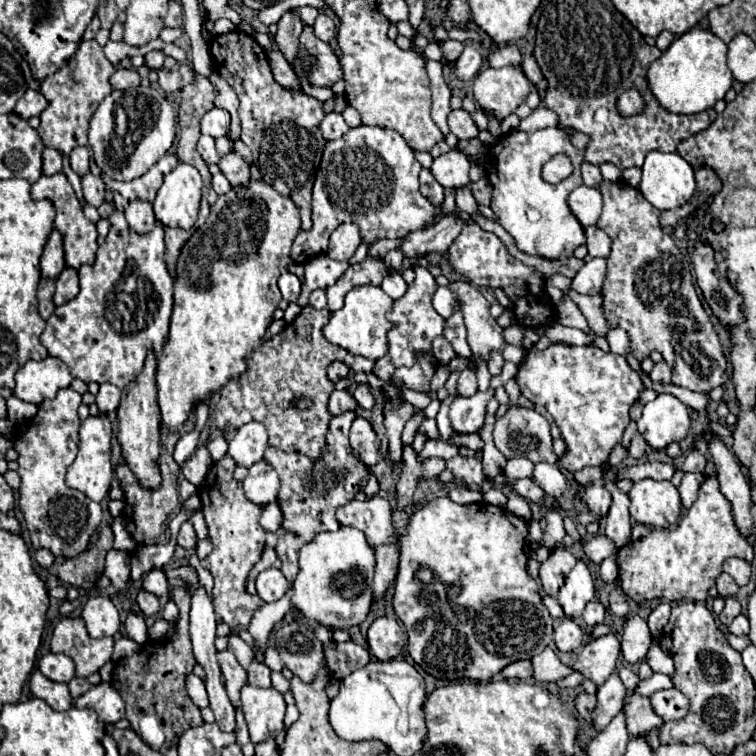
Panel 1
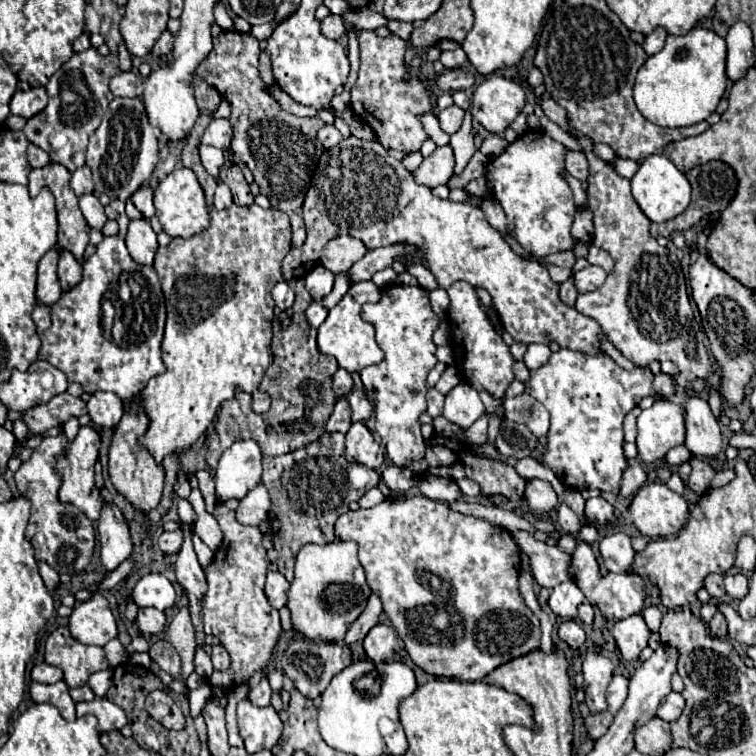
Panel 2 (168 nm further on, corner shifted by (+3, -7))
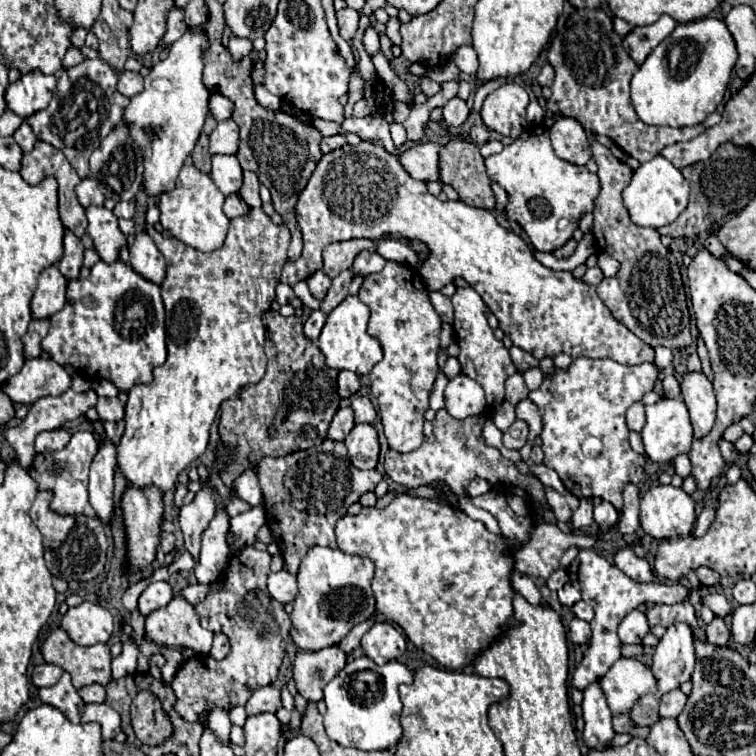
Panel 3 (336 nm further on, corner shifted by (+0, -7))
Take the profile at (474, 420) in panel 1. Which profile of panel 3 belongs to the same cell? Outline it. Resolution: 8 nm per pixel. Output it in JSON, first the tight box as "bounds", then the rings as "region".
{"bounds":[444,373,486,419],"region":[[[464,373],[448,379],[444,399],[446,399],[446,411],[456,419],[466,419],[486,411],[484,389]]]}

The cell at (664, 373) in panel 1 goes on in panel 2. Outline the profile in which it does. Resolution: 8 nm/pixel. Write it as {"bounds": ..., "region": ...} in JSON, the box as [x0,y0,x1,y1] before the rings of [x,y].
{"bounds":[653,373,675,399],"region":[[[659,373],[659,375],[655,375],[655,379],[653,379],[653,389],[655,389],[659,395],[663,395],[665,399],[669,399],[669,397],[673,397],[673,393],[675,393],[675,383],[673,383],[673,379],[671,379],[669,375]]]}

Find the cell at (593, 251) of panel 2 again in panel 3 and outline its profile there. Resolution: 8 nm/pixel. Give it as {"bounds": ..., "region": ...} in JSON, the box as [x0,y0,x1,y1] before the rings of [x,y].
{"bounds":[598,253,620,277],"region":[[[600,253],[598,255],[598,267],[602,269],[604,277],[614,277],[618,273],[618,269],[620,269],[620,263],[614,257],[610,257],[608,253]]]}

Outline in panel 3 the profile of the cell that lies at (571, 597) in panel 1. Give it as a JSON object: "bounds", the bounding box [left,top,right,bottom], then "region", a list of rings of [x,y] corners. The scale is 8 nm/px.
{"bounds":[558,583,580,607],"region":[[[566,583],[566,585],[558,591],[558,599],[560,599],[562,605],[572,607],[576,601],[580,601],[580,591],[578,591],[572,583]]]}

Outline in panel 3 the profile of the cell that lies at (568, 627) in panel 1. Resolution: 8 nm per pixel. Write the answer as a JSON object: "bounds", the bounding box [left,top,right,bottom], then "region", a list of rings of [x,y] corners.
{"bounds":[568,617,590,645],"region":[[[574,617],[570,621],[570,625],[568,625],[568,631],[570,631],[572,643],[576,643],[576,645],[584,645],[584,643],[590,641],[590,625],[586,621],[582,621],[582,619]]]}

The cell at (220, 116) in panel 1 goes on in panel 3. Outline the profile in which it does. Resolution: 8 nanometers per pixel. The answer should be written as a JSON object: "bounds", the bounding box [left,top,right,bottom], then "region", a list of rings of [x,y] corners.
{"bounds":[210,119,238,155],"region":[[[232,119],[220,121],[210,135],[212,155],[236,155],[238,151],[238,127]]]}

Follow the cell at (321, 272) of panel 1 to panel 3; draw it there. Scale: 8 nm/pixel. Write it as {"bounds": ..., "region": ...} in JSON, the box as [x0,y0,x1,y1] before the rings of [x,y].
{"bounds":[308,271,330,301],"region":[[[316,271],[314,275],[310,275],[308,277],[308,287],[310,287],[310,293],[312,293],[312,297],[314,299],[318,299],[318,301],[322,301],[324,299],[324,295],[328,293],[328,289],[330,289],[330,277],[324,273],[324,271]]]}

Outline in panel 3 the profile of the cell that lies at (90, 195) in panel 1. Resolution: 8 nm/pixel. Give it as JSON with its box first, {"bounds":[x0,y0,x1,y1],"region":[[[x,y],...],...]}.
{"bounds":[86,207,126,263],"region":[[[88,207],[88,229],[86,233],[94,241],[94,249],[98,251],[104,263],[114,263],[120,255],[120,249],[126,245],[126,235],[118,227],[118,217],[106,207]]]}

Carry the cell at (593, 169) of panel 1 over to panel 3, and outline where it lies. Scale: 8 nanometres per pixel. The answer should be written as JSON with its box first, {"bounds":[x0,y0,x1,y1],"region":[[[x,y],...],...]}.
{"bounds":[550,119,592,165],"region":[[[556,119],[550,129],[550,141],[554,153],[574,165],[586,165],[592,157],[592,151],[588,147],[588,135],[576,119]]]}

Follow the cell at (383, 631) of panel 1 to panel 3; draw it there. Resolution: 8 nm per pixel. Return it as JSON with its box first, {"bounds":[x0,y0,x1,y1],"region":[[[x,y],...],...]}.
{"bounds":[362,623,406,665],"region":[[[374,623],[362,637],[362,649],[376,665],[384,665],[406,651],[406,639],[394,625]]]}

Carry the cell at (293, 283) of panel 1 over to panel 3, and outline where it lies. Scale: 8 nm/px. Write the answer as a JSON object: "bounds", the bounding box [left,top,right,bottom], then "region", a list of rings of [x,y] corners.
{"bounds":[276,283,294,305],"region":[[[278,283],[276,287],[276,301],[280,305],[286,305],[286,303],[292,303],[294,301],[294,291],[288,283]]]}

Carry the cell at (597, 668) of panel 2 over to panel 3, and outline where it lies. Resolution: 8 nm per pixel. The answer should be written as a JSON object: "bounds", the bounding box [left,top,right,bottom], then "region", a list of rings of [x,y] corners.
{"bounds":[582,681,616,751],"region":[[[598,681],[586,687],[582,711],[584,711],[584,723],[586,723],[584,733],[582,733],[584,745],[588,749],[592,747],[600,747],[600,751],[608,749],[616,733],[612,729],[612,713],[606,705],[606,699]]]}

